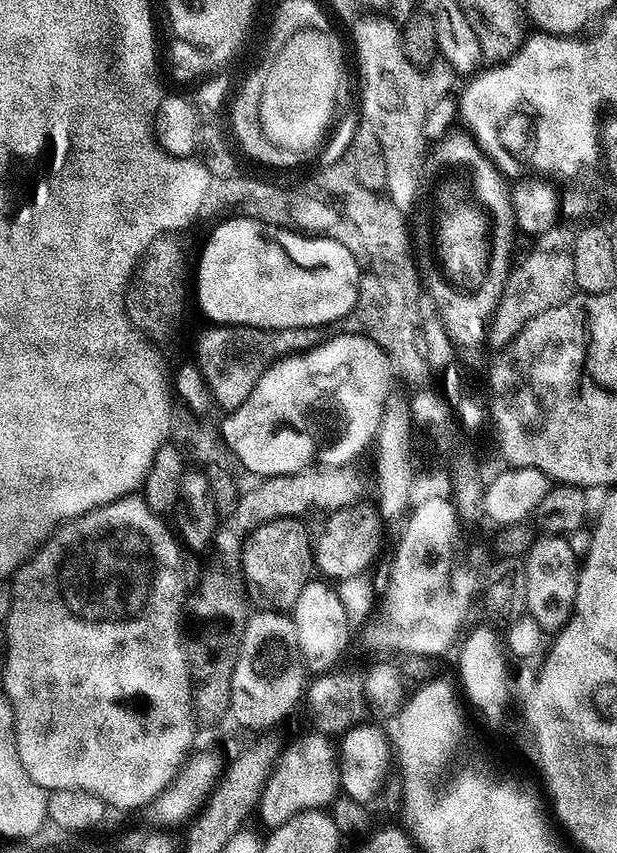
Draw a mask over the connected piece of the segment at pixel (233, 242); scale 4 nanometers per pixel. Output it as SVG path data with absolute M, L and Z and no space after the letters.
M241 214L233 215L231 218L224 218L220 225L208 236L208 241L204 244L204 249L200 252L200 265L195 265L194 274L200 279L200 304L204 304L204 309L208 311L208 316L213 316L216 320L244 320L245 326L248 324L269 324L272 329L281 328L284 324L295 324L296 327L317 327L334 325L343 320L352 307L355 300L362 293L360 286L361 265L357 263L354 254L350 252L348 246L342 242L332 240L324 235L307 235L292 228L276 227L272 224L264 224L262 221L252 220L250 217Z

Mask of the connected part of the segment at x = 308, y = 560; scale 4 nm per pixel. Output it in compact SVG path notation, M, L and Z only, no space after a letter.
M271 520L246 538L240 552L240 570L246 595L257 609L288 612L296 607L298 594L314 576L314 540L309 529L298 521Z

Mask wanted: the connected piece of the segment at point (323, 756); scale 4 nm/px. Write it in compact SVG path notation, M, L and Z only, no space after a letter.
M311 734L296 740L273 763L258 805L258 817L268 830L282 826L298 812L324 810L341 791L340 762L333 741L323 734Z

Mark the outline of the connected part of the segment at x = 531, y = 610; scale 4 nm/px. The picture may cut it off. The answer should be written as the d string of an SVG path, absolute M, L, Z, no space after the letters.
M540 534L523 557L526 570L526 612L538 621L545 634L555 634L568 623L576 601L581 565L571 539L563 535Z

